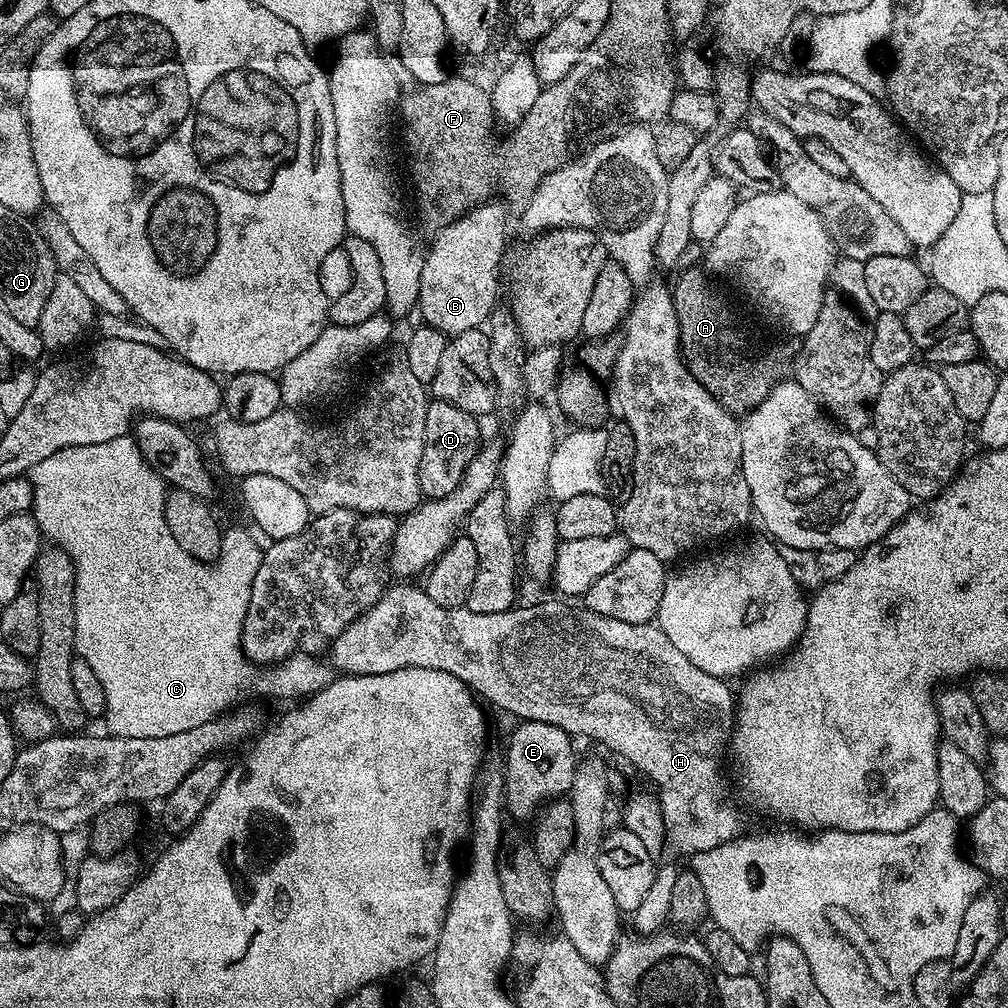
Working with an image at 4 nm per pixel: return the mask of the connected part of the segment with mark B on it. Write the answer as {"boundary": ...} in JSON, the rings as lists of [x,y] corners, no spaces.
{"boundary":[[[485,202],[477,208],[471,208],[465,216],[458,217],[435,233],[432,245],[424,252],[422,266],[422,286],[418,313],[427,327],[438,330],[449,338],[462,334],[466,330],[474,330],[489,323],[490,317],[497,307],[496,291],[501,291],[500,259],[504,256],[504,212],[506,208],[500,202]]]}

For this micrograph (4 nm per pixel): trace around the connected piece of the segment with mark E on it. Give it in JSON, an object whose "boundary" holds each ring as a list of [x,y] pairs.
{"boundary":[[[526,720],[515,725],[512,737],[508,740],[508,756],[504,760],[504,806],[509,817],[516,820],[531,821],[542,805],[550,800],[567,797],[572,791],[572,783],[576,777],[578,759],[572,749],[573,737],[558,726],[550,726],[546,722]]]}

